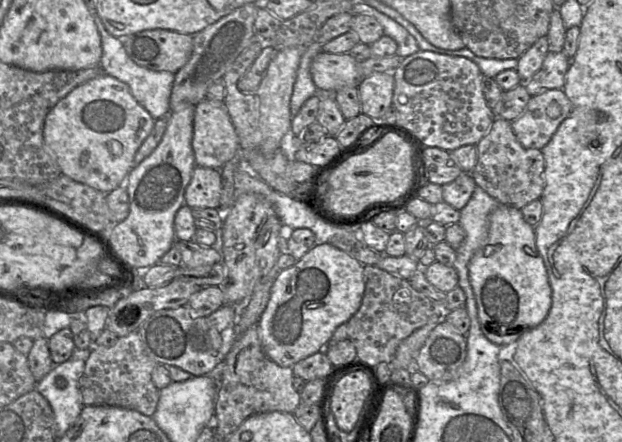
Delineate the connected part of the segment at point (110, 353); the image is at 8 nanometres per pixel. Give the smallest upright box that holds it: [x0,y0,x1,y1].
[79,331,159,417]

